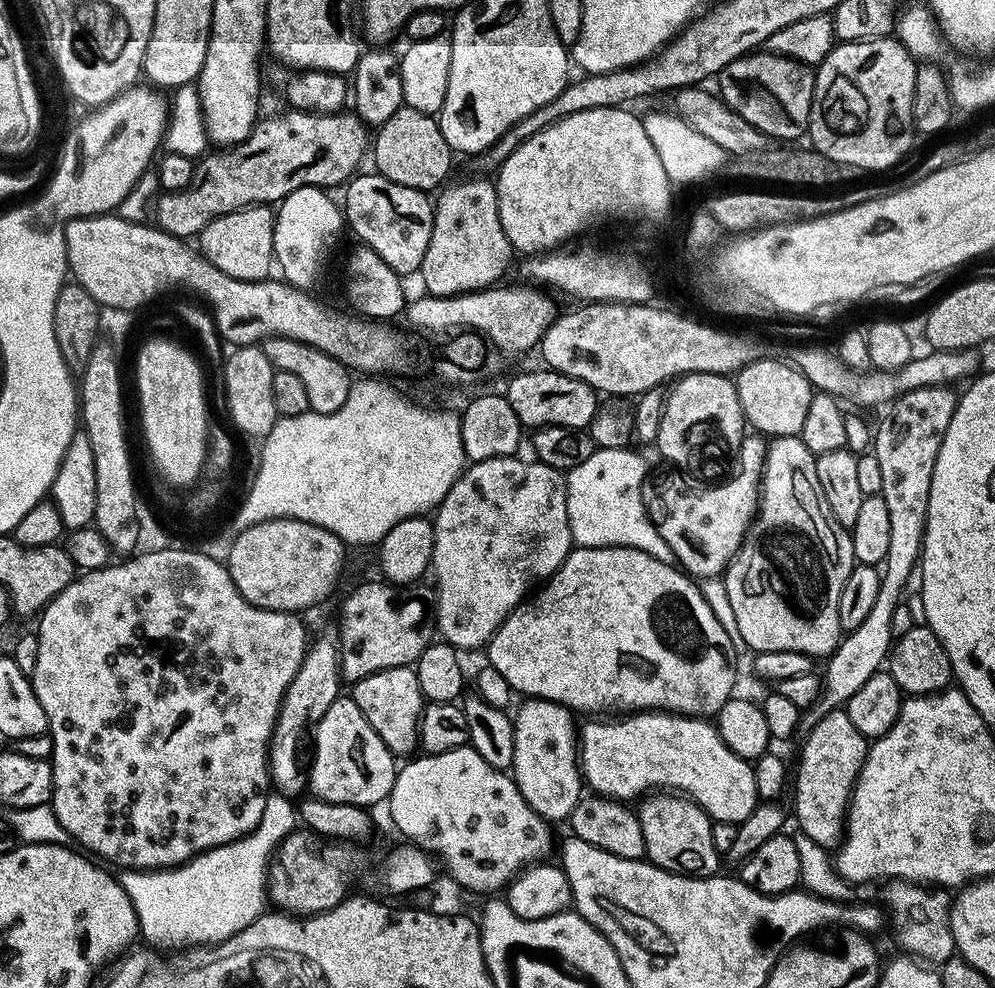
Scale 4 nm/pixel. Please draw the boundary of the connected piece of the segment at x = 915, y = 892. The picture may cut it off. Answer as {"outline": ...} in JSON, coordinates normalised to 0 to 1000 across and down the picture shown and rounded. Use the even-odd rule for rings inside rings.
{"outline":[[[912,891],[893,892],[887,899],[887,916],[892,924],[894,939],[898,941],[902,955],[912,967],[928,975],[944,978],[960,967],[957,938],[954,935],[956,906],[950,900],[930,899]]]}

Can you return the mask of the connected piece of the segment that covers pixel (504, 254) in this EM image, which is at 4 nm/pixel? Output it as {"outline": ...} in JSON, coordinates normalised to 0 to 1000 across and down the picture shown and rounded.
{"outline":[[[490,181],[466,182],[455,190],[449,190],[436,202],[432,247],[428,249],[428,257],[422,266],[420,282],[426,286],[425,295],[432,300],[483,296],[502,284],[498,282],[517,260],[516,249],[505,233],[498,188]]]}

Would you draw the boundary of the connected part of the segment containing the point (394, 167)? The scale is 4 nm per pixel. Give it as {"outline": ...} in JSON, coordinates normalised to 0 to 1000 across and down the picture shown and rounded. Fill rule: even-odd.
{"outline":[[[409,107],[402,109],[400,115],[377,131],[376,141],[372,146],[372,162],[373,158],[381,177],[392,184],[400,184],[400,188],[412,188],[412,192],[427,196],[433,195],[433,190],[441,191],[447,185],[445,182],[449,180],[456,161],[454,149],[448,144],[448,140],[444,140],[441,120]]]}

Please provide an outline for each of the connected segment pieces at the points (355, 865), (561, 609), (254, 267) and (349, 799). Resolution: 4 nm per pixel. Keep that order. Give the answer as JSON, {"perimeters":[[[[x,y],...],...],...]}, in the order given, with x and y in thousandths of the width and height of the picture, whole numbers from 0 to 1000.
{"perimeters":[[[[295,840],[282,854],[269,876],[269,910],[280,922],[298,929],[318,927],[321,923],[340,917],[351,906],[350,897],[370,874],[370,866],[358,852],[331,852],[313,840]]],[[[582,553],[576,554],[571,564],[564,569],[564,573],[558,580],[552,583],[549,587],[547,596],[544,597],[540,603],[537,601],[532,602],[530,606],[524,609],[514,621],[508,626],[503,636],[494,644],[488,653],[488,661],[490,660],[489,671],[496,678],[501,678],[501,682],[505,682],[505,686],[509,686],[509,690],[515,695],[516,701],[522,702],[524,705],[534,706],[536,709],[552,709],[558,713],[565,713],[568,717],[574,719],[576,722],[582,721],[595,721],[591,723],[603,723],[606,717],[624,717],[622,720],[627,723],[634,723],[636,721],[645,721],[648,719],[662,719],[665,721],[678,721],[681,725],[698,725],[701,727],[716,727],[719,726],[721,721],[726,719],[726,715],[730,715],[730,711],[737,707],[740,696],[740,672],[736,669],[738,658],[734,654],[734,645],[730,643],[730,638],[726,638],[726,634],[722,630],[722,626],[718,626],[718,617],[714,617],[714,613],[710,609],[707,598],[701,593],[701,590],[692,583],[689,582],[678,570],[669,571],[649,561],[640,555],[584,555]]],[[[258,209],[244,211],[238,215],[227,217],[223,221],[215,221],[211,229],[201,234],[199,240],[200,254],[206,263],[215,268],[223,277],[231,277],[231,281],[240,283],[270,282],[275,271],[275,215],[272,210]]],[[[343,706],[324,723],[316,738],[318,766],[312,770],[312,802],[319,810],[337,814],[375,816],[389,811],[398,790],[399,766],[368,731],[353,706]]]]}

